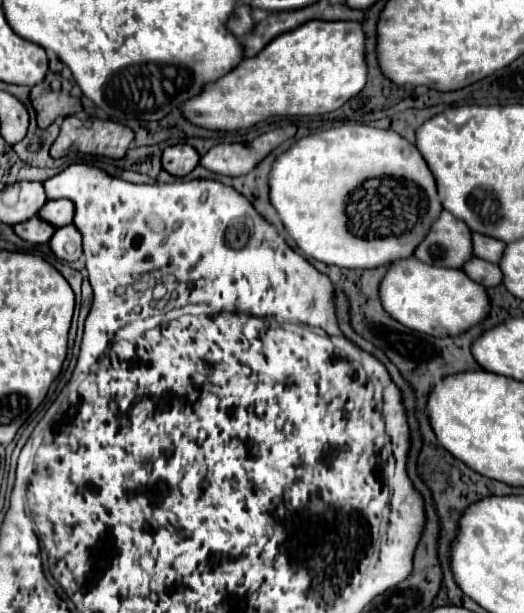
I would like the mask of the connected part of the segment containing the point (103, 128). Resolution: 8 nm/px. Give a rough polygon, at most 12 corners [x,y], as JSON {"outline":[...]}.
{"outline":[[65,117],[51,147],[59,159],[69,149],[121,159],[133,131],[93,119]]}

